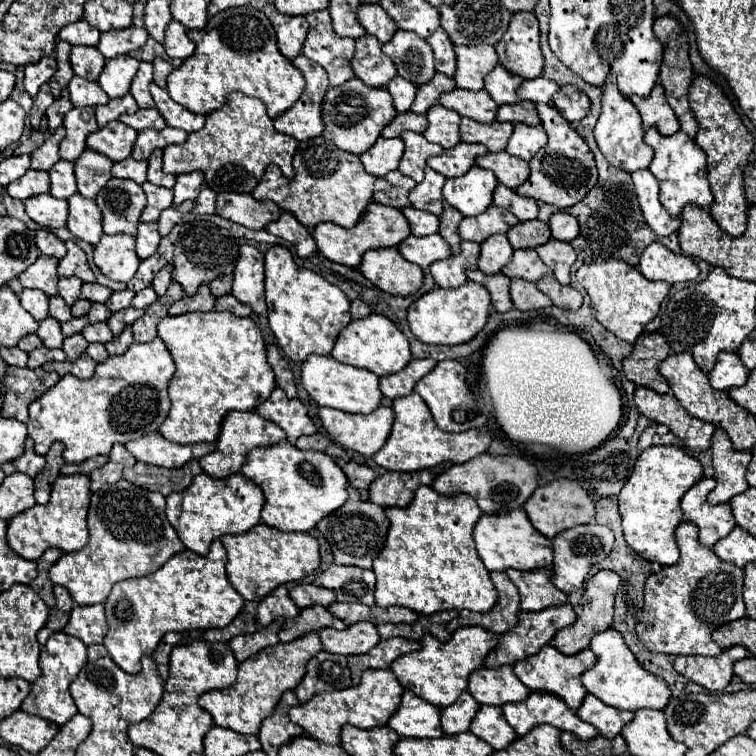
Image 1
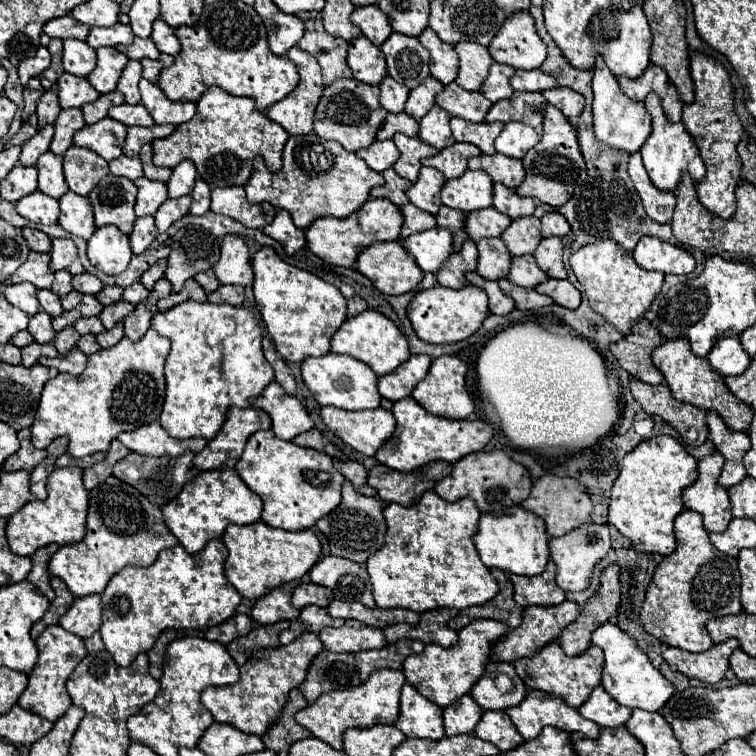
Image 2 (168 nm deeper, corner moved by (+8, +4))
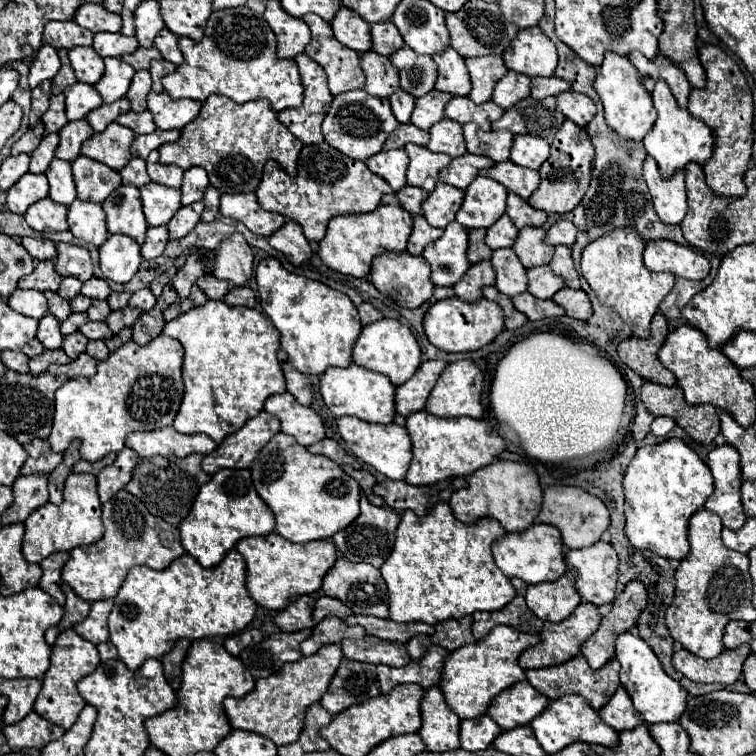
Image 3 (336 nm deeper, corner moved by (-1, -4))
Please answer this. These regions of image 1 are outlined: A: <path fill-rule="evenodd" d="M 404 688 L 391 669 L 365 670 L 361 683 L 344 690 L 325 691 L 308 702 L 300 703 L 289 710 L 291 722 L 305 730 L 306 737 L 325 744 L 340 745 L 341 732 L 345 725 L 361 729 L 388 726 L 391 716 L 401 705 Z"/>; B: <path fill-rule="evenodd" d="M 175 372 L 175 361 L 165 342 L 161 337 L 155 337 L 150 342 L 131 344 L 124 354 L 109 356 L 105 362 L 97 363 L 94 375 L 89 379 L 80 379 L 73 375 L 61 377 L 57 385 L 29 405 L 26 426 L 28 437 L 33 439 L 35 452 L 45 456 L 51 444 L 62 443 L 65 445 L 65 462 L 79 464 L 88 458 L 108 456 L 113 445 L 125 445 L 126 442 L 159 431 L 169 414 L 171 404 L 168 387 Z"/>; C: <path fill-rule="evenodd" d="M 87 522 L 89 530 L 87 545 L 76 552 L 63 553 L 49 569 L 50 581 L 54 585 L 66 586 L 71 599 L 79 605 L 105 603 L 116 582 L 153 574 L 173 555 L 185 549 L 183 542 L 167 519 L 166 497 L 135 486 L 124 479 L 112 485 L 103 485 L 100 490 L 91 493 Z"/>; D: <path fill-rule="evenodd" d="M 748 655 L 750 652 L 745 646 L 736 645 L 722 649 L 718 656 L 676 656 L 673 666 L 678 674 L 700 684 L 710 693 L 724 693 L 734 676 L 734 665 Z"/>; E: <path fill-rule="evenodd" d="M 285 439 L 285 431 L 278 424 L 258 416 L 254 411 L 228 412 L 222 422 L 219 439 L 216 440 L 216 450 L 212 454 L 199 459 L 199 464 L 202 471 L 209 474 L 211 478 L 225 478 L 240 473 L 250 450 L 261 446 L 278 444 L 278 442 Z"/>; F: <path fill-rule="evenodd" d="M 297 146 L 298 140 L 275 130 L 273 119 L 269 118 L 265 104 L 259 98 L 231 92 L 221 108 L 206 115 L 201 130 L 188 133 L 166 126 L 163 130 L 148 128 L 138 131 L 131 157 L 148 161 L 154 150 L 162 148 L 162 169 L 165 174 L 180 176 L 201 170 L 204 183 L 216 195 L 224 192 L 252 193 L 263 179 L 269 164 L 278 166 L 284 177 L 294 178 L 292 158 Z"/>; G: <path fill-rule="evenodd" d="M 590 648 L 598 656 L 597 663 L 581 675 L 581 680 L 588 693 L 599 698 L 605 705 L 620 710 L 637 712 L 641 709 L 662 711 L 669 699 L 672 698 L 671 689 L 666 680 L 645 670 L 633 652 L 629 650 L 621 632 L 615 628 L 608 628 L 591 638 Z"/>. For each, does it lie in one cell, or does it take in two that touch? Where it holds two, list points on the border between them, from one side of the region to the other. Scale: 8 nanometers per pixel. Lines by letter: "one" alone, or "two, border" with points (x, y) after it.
A: one
B: one
C: one
D: one
E: one
F: two, border (188, 133), (183, 143), (173, 143), (162, 148)
G: one

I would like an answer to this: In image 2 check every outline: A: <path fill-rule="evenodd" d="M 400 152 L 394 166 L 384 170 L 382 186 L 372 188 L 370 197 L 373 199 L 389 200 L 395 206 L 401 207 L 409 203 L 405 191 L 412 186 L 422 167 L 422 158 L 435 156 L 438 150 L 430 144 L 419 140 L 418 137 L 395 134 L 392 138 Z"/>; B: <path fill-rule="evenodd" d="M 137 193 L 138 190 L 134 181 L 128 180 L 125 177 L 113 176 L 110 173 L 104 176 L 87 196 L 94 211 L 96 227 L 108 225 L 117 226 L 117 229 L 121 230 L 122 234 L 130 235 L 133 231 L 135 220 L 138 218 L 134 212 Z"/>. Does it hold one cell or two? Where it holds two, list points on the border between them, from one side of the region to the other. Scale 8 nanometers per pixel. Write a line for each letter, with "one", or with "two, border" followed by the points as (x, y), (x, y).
A: two, border (392, 166), (402, 176), (411, 183)
B: one

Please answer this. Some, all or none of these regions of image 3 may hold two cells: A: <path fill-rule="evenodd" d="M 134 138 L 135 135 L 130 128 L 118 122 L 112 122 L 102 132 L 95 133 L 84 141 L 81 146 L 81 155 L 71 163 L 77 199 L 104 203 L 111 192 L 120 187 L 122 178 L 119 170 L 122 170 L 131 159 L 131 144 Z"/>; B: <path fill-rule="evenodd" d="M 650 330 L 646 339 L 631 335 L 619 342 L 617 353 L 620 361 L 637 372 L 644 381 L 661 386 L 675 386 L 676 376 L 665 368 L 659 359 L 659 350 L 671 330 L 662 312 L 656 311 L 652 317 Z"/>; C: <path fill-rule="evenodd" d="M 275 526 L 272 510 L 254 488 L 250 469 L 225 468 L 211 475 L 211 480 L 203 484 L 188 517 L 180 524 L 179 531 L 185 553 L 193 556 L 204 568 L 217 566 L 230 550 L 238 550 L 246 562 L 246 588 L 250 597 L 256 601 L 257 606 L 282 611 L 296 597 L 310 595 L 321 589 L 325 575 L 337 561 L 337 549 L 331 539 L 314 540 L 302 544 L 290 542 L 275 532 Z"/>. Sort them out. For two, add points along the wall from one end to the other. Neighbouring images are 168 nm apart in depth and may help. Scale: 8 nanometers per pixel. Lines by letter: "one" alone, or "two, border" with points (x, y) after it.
A: two, border (81, 155), (87, 155), (92, 159), (102, 161), (118, 172)
B: one
C: two, border (274, 531), (265, 535), (243, 537), (234, 546), (235, 548)

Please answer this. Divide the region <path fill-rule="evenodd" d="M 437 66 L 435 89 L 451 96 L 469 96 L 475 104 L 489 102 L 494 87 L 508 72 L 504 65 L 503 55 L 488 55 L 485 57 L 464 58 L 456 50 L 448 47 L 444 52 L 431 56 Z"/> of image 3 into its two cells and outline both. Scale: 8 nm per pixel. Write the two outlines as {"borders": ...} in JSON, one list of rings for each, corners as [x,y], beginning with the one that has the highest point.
{"borders":[[[[448,47],[444,52],[431,56],[437,66],[435,89],[451,96],[469,96],[472,84],[465,58]]],[[[503,55],[466,58],[465,66],[472,84],[469,97],[475,104],[489,102],[494,87],[508,72],[508,68],[504,65]]]]}

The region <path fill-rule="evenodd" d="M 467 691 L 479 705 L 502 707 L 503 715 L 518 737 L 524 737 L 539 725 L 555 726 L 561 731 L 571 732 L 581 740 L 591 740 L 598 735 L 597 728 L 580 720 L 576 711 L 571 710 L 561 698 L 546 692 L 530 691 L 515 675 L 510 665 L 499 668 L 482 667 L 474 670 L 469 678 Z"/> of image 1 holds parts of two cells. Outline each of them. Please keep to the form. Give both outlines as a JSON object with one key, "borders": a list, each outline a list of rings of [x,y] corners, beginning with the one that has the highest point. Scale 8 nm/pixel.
{"borders":[[[[510,665],[474,670],[469,678],[467,691],[479,705],[497,707],[521,702],[530,694],[529,688],[517,678]]],[[[530,691],[528,698],[502,706],[503,715],[518,737],[524,737],[539,725],[555,726],[571,732],[581,740],[591,740],[598,735],[597,728],[580,720],[561,698],[546,692]]]]}

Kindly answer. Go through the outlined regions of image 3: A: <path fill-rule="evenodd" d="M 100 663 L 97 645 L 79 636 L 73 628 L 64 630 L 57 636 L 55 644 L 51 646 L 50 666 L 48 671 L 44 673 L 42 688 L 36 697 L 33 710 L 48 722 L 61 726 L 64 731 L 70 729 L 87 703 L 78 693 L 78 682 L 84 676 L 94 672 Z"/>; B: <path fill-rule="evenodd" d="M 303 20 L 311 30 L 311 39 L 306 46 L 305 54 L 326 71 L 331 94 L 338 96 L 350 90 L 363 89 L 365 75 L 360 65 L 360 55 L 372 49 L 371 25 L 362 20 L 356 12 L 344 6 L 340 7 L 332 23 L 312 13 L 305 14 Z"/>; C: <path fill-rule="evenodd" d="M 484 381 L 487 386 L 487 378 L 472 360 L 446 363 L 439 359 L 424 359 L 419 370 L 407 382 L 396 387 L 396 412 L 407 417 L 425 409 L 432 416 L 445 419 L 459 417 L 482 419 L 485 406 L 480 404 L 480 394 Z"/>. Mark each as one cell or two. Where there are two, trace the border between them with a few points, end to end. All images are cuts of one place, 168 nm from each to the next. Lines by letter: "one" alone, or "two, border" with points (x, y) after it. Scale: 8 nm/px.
A: one
B: two, border (331, 23), (333, 35), (359, 55)
C: two, border (447, 363), (425, 401), (425, 408)

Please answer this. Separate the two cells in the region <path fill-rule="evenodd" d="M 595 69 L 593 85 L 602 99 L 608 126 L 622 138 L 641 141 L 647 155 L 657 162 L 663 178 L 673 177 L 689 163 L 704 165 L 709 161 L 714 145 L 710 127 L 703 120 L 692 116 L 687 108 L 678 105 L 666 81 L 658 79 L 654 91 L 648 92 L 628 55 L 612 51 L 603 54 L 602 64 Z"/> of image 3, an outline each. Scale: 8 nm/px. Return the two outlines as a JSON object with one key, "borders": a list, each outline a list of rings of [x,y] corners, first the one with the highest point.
{"borders":[[[[612,51],[603,54],[603,62],[595,67],[596,79],[593,85],[596,93],[602,99],[605,119],[612,130],[622,138],[642,141],[649,134],[654,122],[656,122],[657,111],[655,109],[651,92],[646,90],[639,77],[638,69],[629,60],[628,55],[620,55]]],[[[662,78],[656,81],[651,97],[657,111],[657,118],[654,127],[641,142],[647,155],[657,162],[660,175],[663,178],[671,178],[678,170],[685,169],[689,163],[696,162],[704,165],[709,161],[714,145],[710,127],[703,120],[692,116],[687,108],[678,105],[670,87]]]]}

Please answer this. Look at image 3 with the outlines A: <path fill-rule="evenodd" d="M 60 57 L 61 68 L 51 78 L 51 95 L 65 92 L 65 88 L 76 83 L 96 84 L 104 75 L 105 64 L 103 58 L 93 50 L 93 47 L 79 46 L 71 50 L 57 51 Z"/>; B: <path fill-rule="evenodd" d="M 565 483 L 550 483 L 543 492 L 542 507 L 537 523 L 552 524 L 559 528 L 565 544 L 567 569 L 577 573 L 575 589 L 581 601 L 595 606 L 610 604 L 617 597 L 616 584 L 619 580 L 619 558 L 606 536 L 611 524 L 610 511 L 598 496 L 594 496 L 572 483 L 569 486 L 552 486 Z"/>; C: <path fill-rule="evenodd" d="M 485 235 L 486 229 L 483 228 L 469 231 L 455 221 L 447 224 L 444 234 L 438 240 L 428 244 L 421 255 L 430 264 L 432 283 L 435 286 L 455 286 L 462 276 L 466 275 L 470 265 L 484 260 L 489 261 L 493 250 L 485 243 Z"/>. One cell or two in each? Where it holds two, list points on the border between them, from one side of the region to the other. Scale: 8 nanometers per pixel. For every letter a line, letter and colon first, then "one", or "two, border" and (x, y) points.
A: two, border (69, 50), (67, 52), (68, 61), (77, 80)
B: two, border (603, 538), (601, 537), (584, 547), (566, 549)
C: two, border (468, 230), (466, 257), (471, 264)

